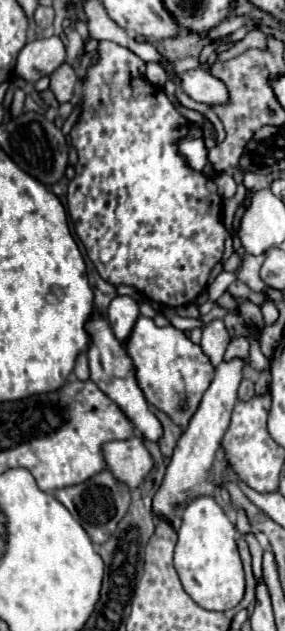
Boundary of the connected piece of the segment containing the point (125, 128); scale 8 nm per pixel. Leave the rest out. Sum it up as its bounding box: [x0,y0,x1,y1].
[68,40,228,308]

